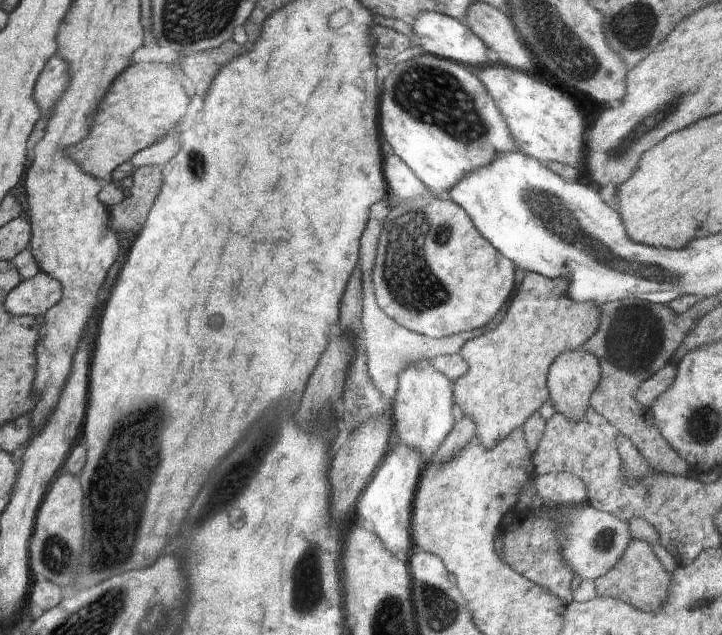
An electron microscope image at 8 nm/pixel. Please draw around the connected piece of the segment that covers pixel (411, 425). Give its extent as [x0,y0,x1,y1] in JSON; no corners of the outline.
[390,357,453,458]

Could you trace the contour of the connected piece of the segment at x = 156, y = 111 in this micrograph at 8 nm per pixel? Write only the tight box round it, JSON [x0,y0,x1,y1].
[68,63,189,179]

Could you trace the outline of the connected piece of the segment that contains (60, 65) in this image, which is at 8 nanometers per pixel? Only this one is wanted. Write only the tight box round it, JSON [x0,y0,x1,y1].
[34,54,69,120]

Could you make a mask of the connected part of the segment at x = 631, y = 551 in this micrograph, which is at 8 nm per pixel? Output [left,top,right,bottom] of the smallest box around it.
[592,539,670,613]

